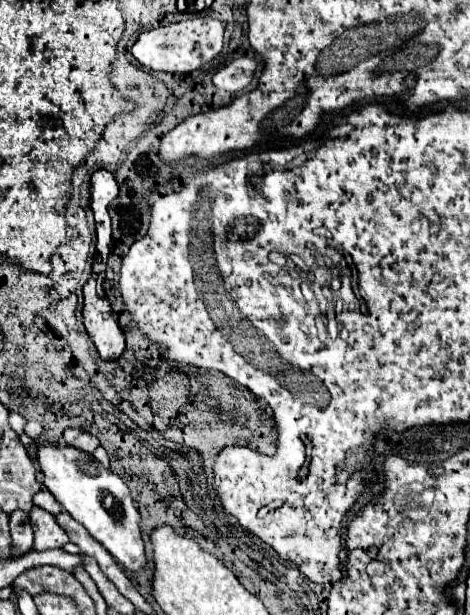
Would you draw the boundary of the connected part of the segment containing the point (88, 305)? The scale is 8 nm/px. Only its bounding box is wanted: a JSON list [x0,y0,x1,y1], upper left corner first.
[83,261,126,359]

